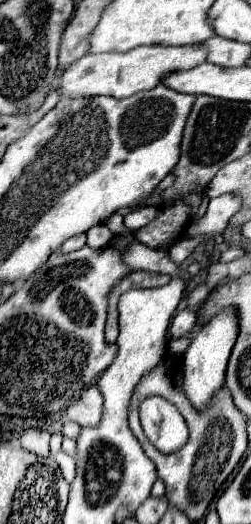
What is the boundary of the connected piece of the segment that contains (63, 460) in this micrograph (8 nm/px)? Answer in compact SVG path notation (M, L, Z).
M57 452L55 462L59 464L65 480L67 480L67 482L73 482L73 478L75 478L75 458L69 456L69 454L65 454L65 452Z

